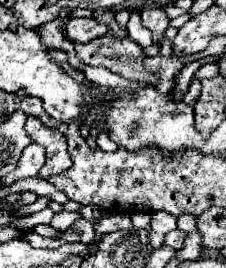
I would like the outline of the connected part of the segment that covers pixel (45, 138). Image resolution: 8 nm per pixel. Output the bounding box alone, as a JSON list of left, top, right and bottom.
[27,116,73,180]

